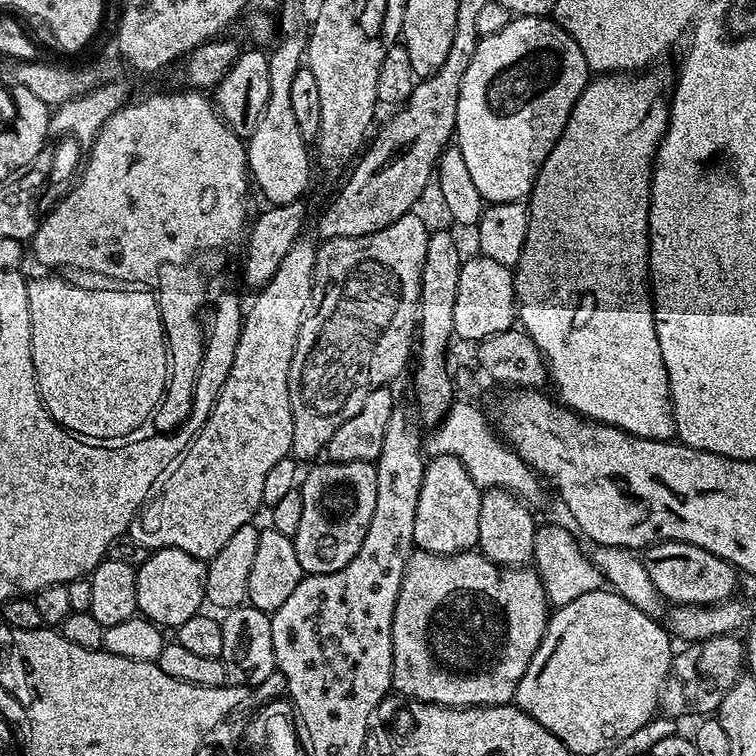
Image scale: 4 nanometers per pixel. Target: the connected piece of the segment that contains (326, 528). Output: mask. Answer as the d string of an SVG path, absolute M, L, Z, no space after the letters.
M366 460L323 463L312 466L317 468L310 469L305 476L303 473L298 484L302 498L302 523L294 539L302 570L313 576L342 570L342 566L358 554L370 530L378 498L375 463Z

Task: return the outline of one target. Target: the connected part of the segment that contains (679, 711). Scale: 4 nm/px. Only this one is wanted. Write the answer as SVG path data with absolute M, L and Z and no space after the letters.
M739 635L715 636L709 640L697 640L675 653L672 668L664 679L660 691L659 711L668 717L683 718L696 716L704 718L719 708L726 690L734 686L736 679L746 668L746 653L743 639Z

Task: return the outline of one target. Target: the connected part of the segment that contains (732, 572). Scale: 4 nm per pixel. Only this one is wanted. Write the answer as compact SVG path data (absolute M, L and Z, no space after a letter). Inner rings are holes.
M662 542L652 544L642 554L647 574L665 601L678 604L723 604L733 599L736 588L737 569L722 558L694 546L690 542ZM672 600L672 601L671 601Z

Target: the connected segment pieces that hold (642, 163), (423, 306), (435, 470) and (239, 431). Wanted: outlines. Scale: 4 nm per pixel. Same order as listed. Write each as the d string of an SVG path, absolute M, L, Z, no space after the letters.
M644 70L639 74L614 72L589 79L578 102L574 102L574 110L566 122L566 130L562 130L554 150L550 150L536 184L532 187L532 195L527 201L530 226L526 234L526 244L522 246L522 256L514 269L514 279L519 323L523 331L528 332L530 338L534 338L537 346L544 349L550 384L551 387L556 387L555 395L559 403L565 408L571 408L579 416L620 428L632 436L646 436L650 440L672 440L676 436L672 395L668 385L666 362L662 362L662 346L658 346L658 330L652 309L652 286L648 274L648 211L652 205L652 174L656 163L656 150L668 129L670 96L667 91L664 93L664 88L671 89L674 80L673 77L652 71L656 70Z
M433 231L426 246L426 262L420 279L420 310L418 313L418 351L414 356L416 373L412 388L416 391L419 419L431 426L440 423L454 403L452 376L446 370L446 354L454 336L454 298L458 294L458 274L462 263L460 248L448 232Z
M433 455L425 463L422 490L418 490L418 506L414 510L412 543L421 552L453 556L478 545L478 514L482 489L456 457Z
M301 238L294 242L294 246L290 246L290 254L286 254L286 258L282 258L278 270L274 273L274 278L270 278L270 282L265 288L259 289L255 293L256 296L252 300L252 305L247 305L244 313L244 325L242 326L242 334L238 338L238 354L234 354L234 366L230 366L230 378L226 378L226 386L222 386L222 390L216 396L216 402L212 405L212 412L206 418L206 422L202 426L200 434L193 438L183 456L176 461L174 467L165 475L162 483L159 485L158 491L149 499L148 503L136 513L132 519L132 525L127 530L127 535L140 544L141 548L155 550L158 548L177 548L178 550L186 550L186 554L190 554L194 558L205 562L212 559L214 554L218 554L218 550L222 550L222 546L226 546L229 540L240 527L253 523L255 514L259 508L262 508L264 499L262 498L262 485L266 479L266 473L278 462L282 462L282 458L289 455L292 451L292 411L290 410L290 390L288 389L288 379L290 378L290 366L294 358L294 350L298 346L298 334L302 330L302 322L306 313L309 311L310 305L313 303L312 298L312 275L314 274L314 266L316 265L317 245L311 244L307 238Z

